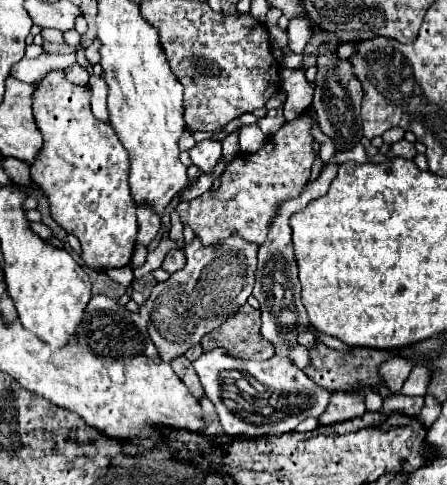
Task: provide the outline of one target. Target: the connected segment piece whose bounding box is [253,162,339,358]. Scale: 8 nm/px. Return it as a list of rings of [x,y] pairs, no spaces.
[[[328,163],[315,180],[307,182],[307,186],[301,192],[301,196],[281,204],[281,210],[279,210],[275,222],[269,228],[267,240],[259,246],[259,266],[257,266],[257,280],[255,280],[253,296],[259,300],[261,336],[275,346],[275,354],[277,356],[291,358],[291,350],[295,346],[299,346],[297,334],[309,330],[309,318],[307,318],[307,312],[305,312],[305,308],[301,304],[301,284],[297,280],[297,264],[295,264],[295,256],[293,256],[289,218],[295,212],[303,210],[309,204],[309,200],[315,200],[315,198],[327,194],[327,188],[329,188],[329,184],[335,178],[338,168],[338,164]]]

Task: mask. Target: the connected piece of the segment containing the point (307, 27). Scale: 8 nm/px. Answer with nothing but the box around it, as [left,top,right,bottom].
[287,16,315,54]

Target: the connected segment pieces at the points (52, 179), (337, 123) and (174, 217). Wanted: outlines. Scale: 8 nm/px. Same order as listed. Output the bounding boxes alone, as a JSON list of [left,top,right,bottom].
[[29,70,137,270],[313,44,363,150],[169,209,185,250]]

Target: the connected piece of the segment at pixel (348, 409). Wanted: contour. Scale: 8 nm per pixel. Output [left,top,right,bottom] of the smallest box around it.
[317,392,365,424]

